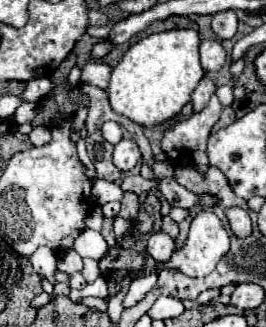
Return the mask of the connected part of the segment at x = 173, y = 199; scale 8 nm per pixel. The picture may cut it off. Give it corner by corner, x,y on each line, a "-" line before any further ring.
158,179
158,191
166,197
166,201
172,207
182,207
182,209
190,209
196,203
202,205
214,205
216,199
210,195
194,195
188,189
180,187
174,179

